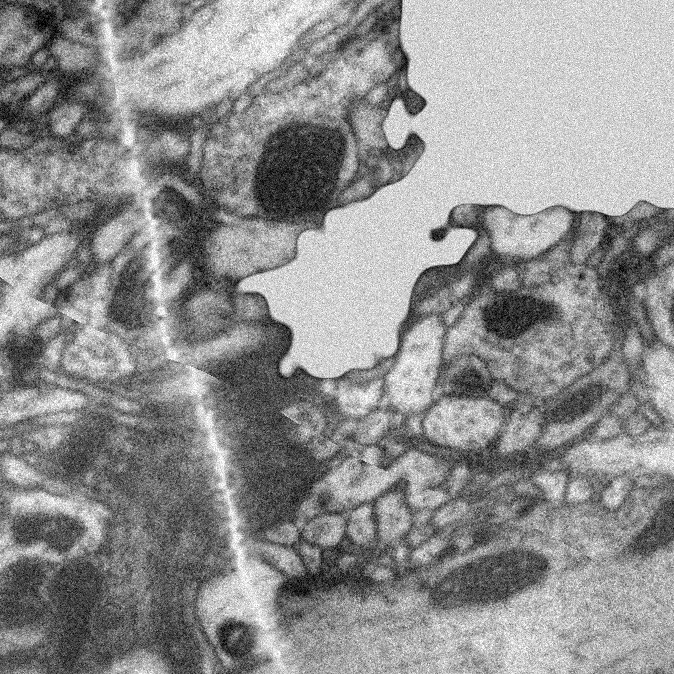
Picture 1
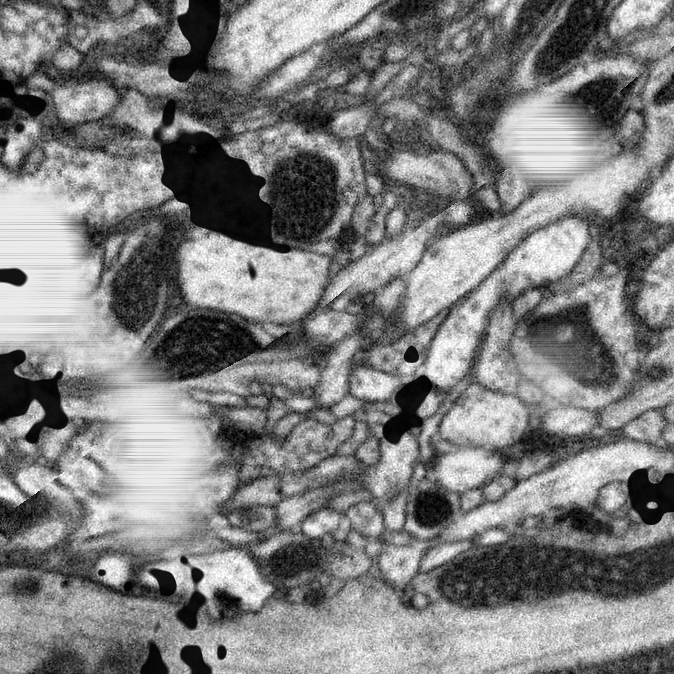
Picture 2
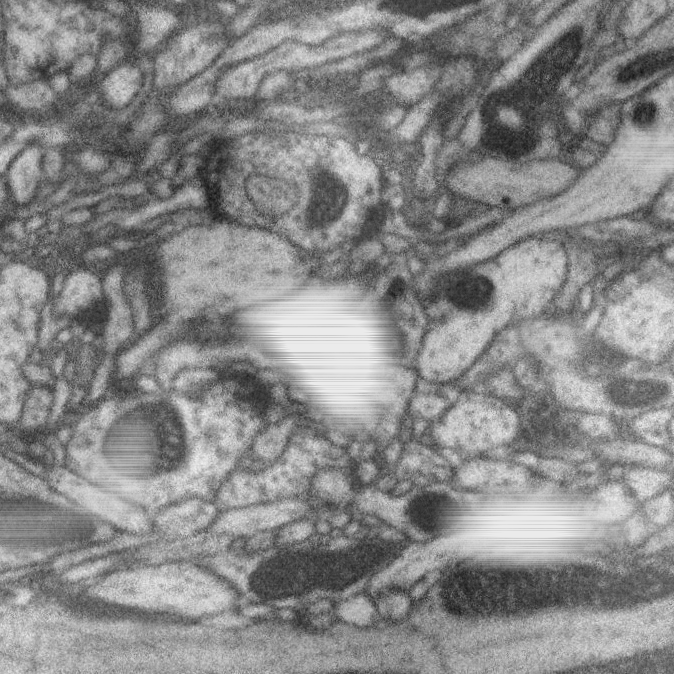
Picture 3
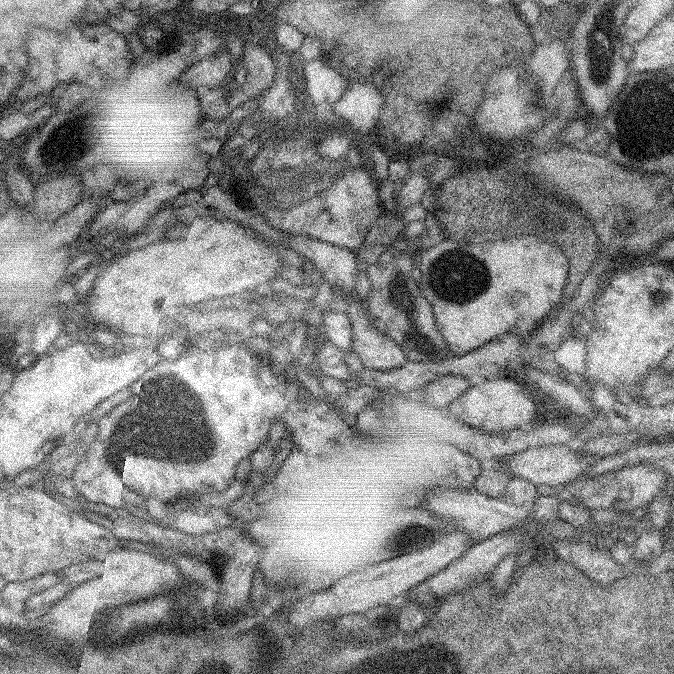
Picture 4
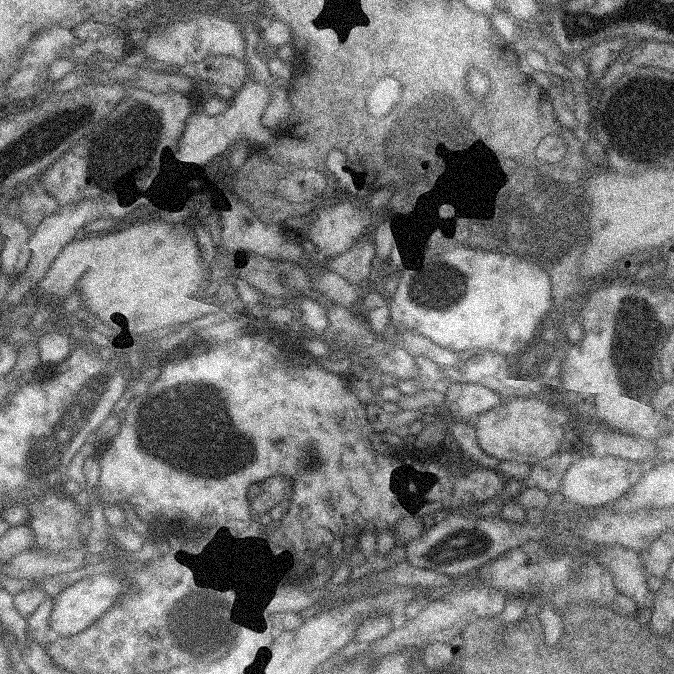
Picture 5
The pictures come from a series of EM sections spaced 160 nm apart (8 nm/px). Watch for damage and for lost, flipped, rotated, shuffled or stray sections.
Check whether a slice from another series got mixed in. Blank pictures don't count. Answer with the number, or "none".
none

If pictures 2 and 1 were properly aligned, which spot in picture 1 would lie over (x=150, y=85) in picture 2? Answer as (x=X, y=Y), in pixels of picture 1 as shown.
(x=149, y=63)

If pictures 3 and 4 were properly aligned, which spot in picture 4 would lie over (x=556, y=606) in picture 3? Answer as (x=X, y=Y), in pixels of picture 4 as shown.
(x=559, y=594)

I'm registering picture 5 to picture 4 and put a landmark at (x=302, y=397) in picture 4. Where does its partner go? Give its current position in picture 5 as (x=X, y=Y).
(x=315, y=414)

